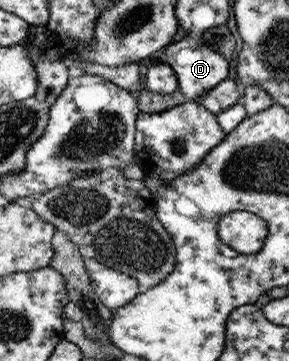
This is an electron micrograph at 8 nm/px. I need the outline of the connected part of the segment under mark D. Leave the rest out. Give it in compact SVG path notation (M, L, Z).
M190 35L165 48L165 62L176 70L179 78L179 90L187 96L187 100L197 100L209 94L211 90L224 83L229 76L229 62L216 49L207 48L201 38Z

